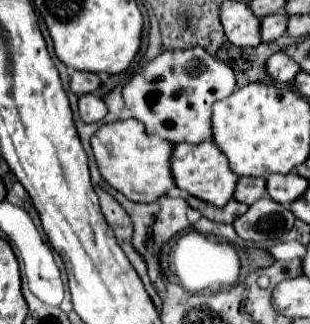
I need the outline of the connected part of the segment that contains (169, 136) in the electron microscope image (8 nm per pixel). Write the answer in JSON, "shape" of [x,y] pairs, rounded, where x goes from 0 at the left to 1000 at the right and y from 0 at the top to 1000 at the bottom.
{"shape":[[[635,142],[565,160],[532,154],[513,167],[423,241],[423,253],[397,272],[397,302],[429,358],[474,389],[481,414],[513,414],[558,444],[635,444],[687,426],[687,321],[752,284],[752,216]]]}

